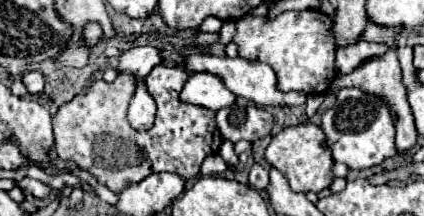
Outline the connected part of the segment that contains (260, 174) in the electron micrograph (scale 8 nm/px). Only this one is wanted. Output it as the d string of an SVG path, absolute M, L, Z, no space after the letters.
M253 165L251 167L251 173L249 173L249 183L255 189L265 189L267 183L269 183L269 171L263 169L261 165Z

